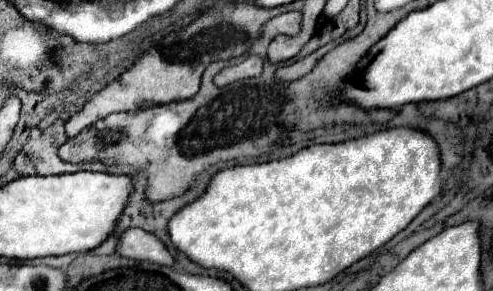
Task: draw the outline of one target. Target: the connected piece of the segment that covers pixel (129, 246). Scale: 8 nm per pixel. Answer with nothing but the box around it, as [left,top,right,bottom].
[119,229,175,265]

